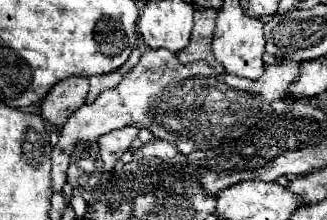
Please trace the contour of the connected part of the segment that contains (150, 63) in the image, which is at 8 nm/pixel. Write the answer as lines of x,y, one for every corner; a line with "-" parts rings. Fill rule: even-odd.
147,48
137,66
131,68
115,88
101,92
93,104
83,104
61,128
59,144
51,152
53,192
59,192
65,184
69,154
77,140
91,142
117,128
137,126
171,142
181,154
215,148
245,134
269,114
273,102
291,100
289,90
299,80
299,68
301,62
279,60
277,64
265,66
259,80
247,80
233,74
219,76
205,60
181,64
177,56
165,48

